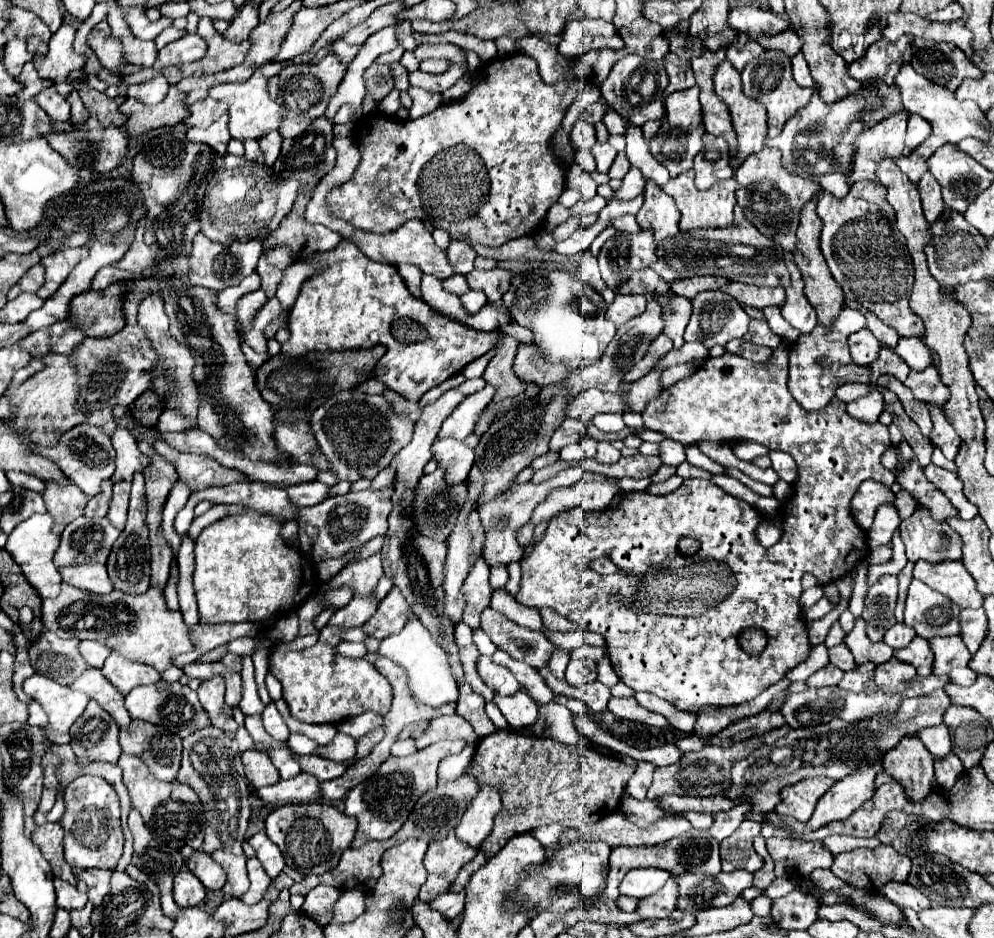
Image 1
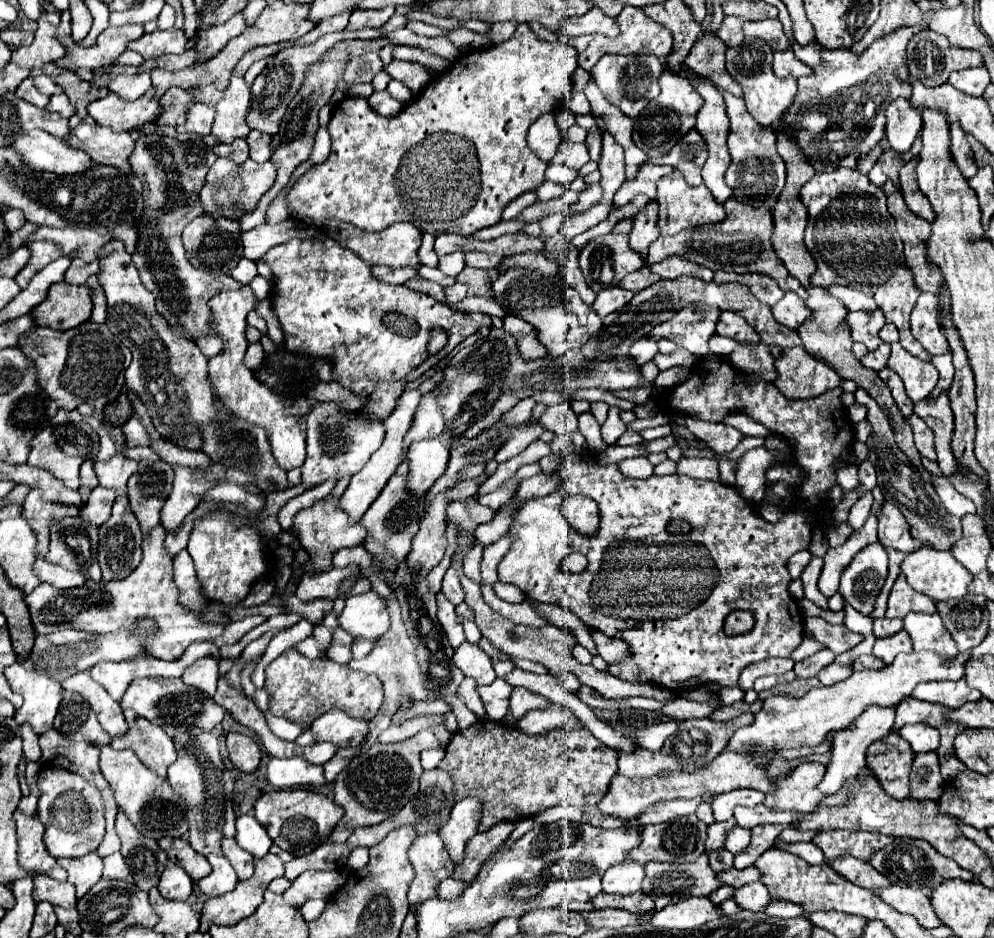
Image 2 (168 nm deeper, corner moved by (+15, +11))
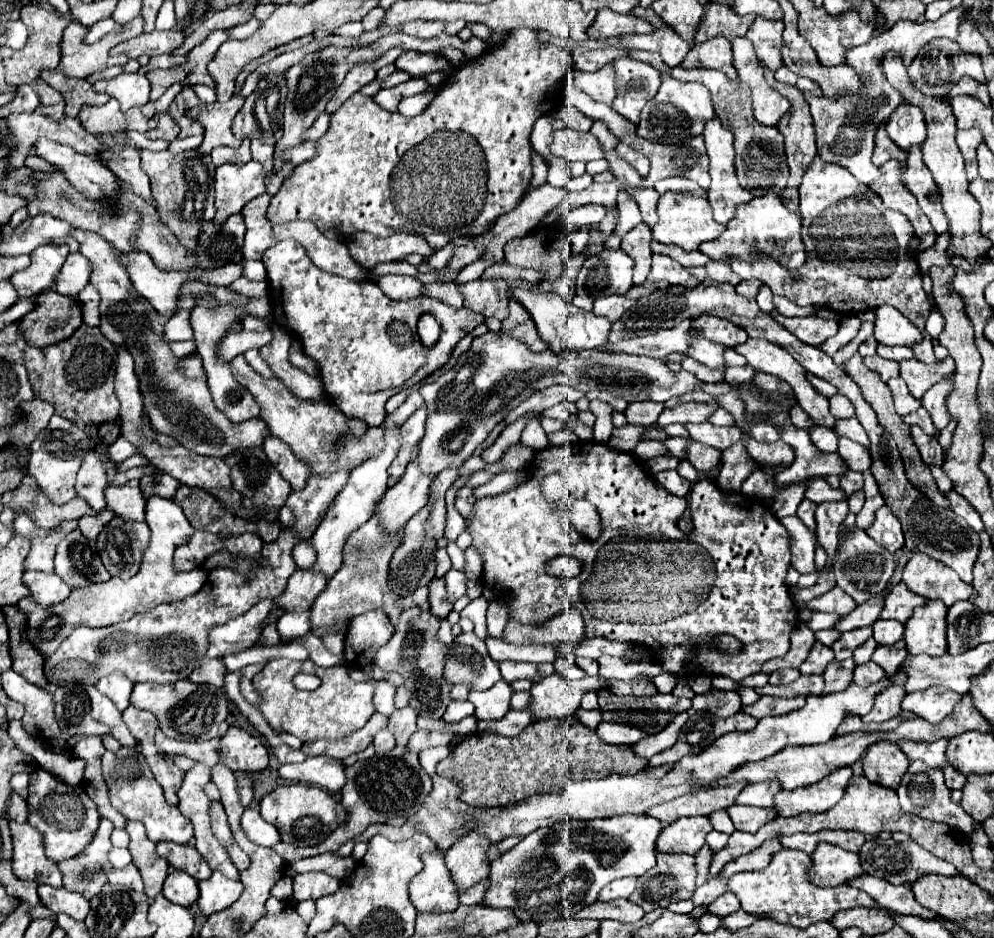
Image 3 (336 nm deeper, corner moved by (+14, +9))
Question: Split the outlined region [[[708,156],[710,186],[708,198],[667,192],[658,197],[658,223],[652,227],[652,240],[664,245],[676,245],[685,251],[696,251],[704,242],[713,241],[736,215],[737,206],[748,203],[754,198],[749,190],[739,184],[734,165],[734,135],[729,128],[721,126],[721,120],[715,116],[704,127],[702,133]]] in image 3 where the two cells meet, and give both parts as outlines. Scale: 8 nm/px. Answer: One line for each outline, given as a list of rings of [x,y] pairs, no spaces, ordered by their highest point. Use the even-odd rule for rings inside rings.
[[[715,116],[705,125],[702,137],[706,145],[708,173],[711,179],[708,200],[717,224],[726,226],[734,219],[737,206],[742,205],[742,203],[748,203],[754,198],[754,195],[739,184],[734,165],[734,135],[731,130],[723,128],[721,120],[718,120],[717,116]]]
[[[667,192],[658,197],[657,215],[659,221],[652,227],[652,240],[664,245],[676,245],[688,252],[698,250],[704,242],[713,241],[726,231],[726,226],[715,221],[708,198]]]

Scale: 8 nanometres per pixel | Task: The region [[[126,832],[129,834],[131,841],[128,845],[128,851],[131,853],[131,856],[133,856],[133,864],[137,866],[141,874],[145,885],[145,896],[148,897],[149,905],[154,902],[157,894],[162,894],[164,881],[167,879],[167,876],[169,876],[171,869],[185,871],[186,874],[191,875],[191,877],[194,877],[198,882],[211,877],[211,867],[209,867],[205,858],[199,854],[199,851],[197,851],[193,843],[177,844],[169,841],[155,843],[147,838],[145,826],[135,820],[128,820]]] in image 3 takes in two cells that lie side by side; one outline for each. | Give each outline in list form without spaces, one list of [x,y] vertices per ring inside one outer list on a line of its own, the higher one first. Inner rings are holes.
[[[128,820],[126,832],[129,834],[130,843],[128,851],[132,861],[141,874],[145,885],[145,896],[148,904],[152,904],[157,894],[162,894],[163,884],[171,870],[167,860],[156,852],[156,843],[150,841],[146,835],[143,824],[135,820]]]
[[[163,841],[156,843],[156,852],[168,861],[172,870],[185,871],[198,882],[209,879],[212,875],[211,867],[193,843],[177,844]]]

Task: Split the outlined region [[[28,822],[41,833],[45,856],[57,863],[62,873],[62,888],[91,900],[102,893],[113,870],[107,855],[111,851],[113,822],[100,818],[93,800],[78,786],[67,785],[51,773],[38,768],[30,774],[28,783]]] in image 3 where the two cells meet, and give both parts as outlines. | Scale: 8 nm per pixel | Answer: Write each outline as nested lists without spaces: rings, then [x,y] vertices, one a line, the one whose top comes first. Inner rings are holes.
[[[38,768],[30,774],[27,805],[28,822],[41,833],[45,856],[54,863],[60,863],[81,853],[97,832],[100,815],[82,784],[67,785],[44,769]]]
[[[100,818],[97,832],[81,853],[57,863],[62,873],[62,888],[81,894],[91,900],[102,893],[108,884],[108,874],[113,870],[107,855],[111,851],[113,822]]]

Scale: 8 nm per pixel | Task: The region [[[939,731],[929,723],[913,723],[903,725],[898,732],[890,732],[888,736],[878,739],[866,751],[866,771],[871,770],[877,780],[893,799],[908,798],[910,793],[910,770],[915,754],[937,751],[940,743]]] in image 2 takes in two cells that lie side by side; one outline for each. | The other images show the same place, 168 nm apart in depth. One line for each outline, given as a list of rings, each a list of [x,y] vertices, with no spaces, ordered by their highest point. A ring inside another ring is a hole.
[[[929,723],[903,725],[897,733],[910,743],[912,752],[915,754],[937,751],[939,748],[941,739],[939,731]]]
[[[897,732],[878,739],[866,751],[866,771],[871,770],[877,780],[893,799],[908,798],[910,793],[910,770],[915,753],[910,743]]]

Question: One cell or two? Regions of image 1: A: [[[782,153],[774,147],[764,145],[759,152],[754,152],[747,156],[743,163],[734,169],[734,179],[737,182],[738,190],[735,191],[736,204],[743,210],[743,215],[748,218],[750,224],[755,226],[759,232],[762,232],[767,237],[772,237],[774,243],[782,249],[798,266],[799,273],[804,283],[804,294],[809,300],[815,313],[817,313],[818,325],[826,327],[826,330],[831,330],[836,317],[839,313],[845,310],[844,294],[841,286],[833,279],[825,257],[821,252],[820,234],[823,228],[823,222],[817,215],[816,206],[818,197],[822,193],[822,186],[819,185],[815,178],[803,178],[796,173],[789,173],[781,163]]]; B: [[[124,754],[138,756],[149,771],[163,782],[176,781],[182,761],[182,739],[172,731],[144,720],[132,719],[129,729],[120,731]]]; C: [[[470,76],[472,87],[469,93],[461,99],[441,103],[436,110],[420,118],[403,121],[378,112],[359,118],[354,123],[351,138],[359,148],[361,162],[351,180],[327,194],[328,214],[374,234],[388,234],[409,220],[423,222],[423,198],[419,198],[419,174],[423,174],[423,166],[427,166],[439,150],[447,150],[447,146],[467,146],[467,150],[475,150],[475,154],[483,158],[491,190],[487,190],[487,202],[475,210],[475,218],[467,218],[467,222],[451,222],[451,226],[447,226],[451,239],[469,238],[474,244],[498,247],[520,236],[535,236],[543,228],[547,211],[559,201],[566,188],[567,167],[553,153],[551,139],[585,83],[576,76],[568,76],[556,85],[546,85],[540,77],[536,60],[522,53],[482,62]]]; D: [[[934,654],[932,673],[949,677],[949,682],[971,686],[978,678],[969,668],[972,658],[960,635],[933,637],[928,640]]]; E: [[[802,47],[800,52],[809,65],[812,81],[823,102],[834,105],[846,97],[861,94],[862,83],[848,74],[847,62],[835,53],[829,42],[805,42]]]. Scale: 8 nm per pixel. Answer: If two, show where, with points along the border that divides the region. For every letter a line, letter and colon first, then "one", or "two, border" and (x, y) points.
A: two, border (818, 196), (816, 194), (801, 209), (798, 215), (795, 246), (790, 255)
B: one
C: one
D: one
E: one

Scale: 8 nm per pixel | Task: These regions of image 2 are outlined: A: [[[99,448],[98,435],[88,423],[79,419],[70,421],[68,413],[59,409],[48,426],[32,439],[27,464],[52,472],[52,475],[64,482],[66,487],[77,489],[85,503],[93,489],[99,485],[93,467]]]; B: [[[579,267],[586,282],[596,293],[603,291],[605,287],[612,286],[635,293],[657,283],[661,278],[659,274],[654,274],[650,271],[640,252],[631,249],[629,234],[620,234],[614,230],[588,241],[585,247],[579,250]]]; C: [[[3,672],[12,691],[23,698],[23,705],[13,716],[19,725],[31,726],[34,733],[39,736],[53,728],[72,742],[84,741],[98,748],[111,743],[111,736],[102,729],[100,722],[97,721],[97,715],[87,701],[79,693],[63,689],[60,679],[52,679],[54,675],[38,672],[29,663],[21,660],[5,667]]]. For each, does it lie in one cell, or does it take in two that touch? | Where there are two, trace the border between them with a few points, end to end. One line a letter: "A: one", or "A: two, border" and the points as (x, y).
A: two, border (94, 459), (87, 458), (80, 465), (78, 472), (79, 486), (77, 489)
B: two, border (645, 264), (636, 270), (628, 272), (617, 285)
C: two, border (64, 689), (58, 710), (52, 722), (53, 727)

